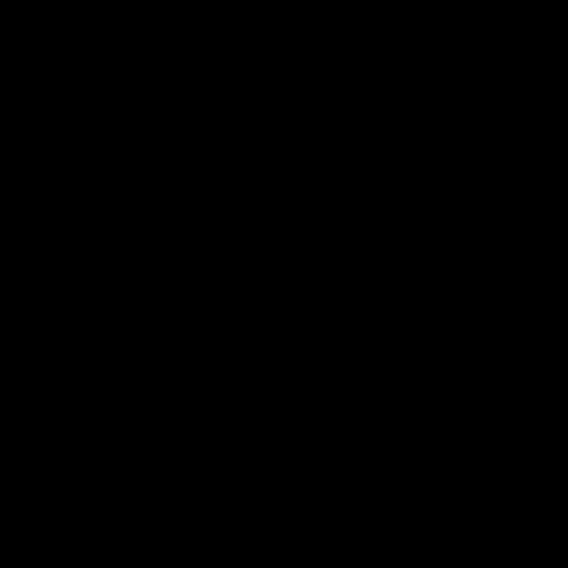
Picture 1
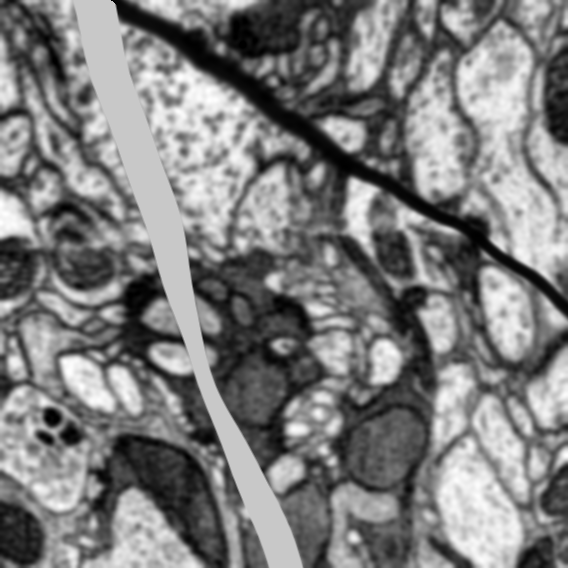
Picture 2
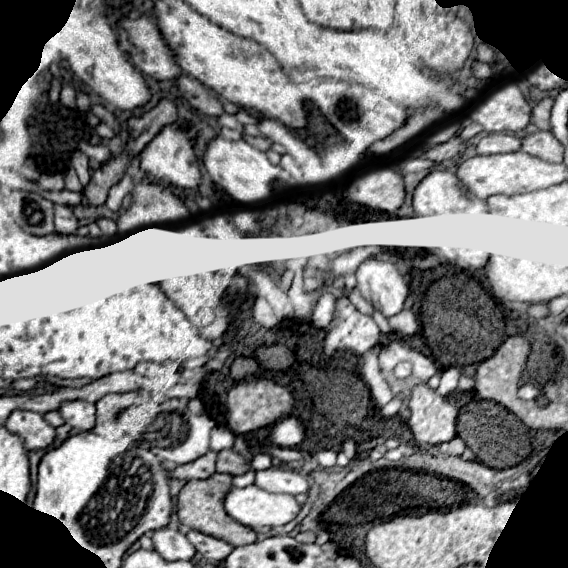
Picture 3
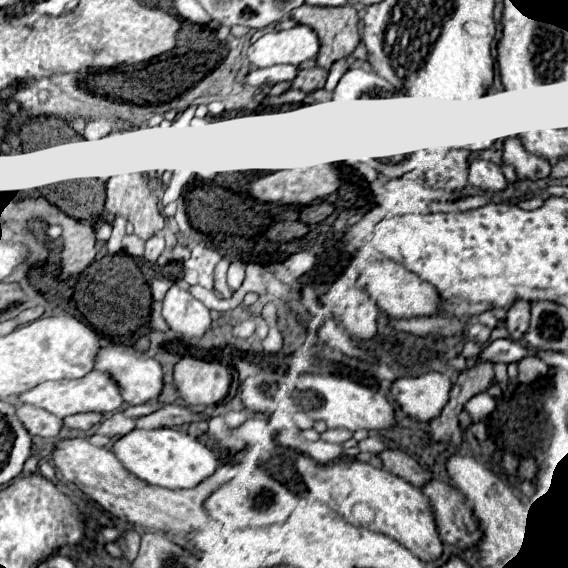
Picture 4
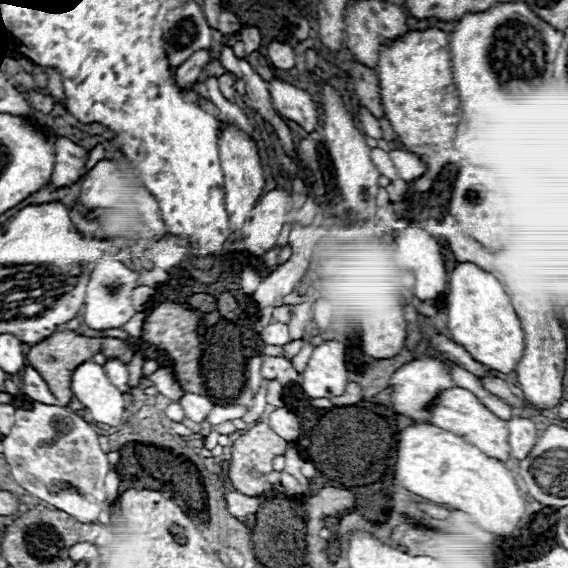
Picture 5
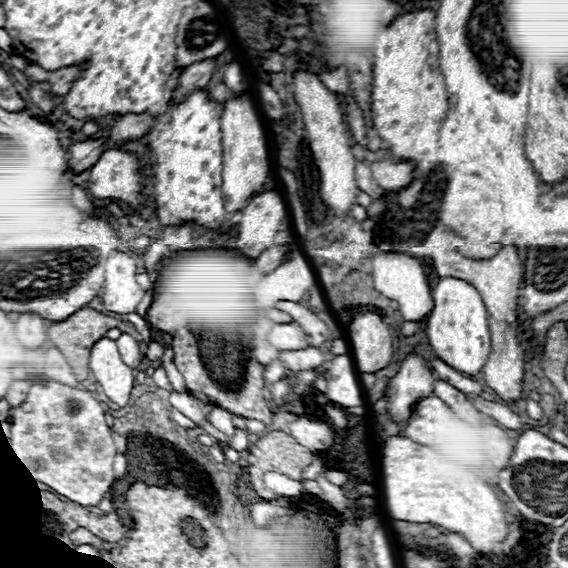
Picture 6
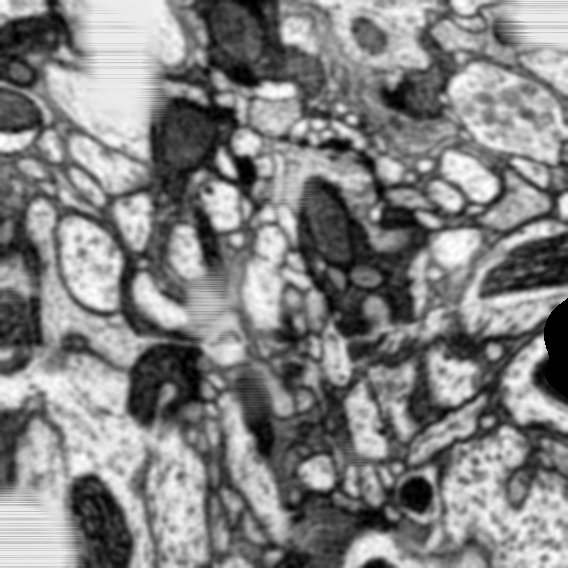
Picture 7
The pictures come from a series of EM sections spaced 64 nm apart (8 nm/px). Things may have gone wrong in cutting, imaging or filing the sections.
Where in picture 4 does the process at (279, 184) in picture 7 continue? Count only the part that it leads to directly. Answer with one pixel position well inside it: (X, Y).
(202, 263)

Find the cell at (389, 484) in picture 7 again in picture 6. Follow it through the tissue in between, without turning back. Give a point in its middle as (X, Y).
(232, 77)

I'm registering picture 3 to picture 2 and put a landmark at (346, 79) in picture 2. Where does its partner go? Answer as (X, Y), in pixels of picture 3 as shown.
(130, 111)

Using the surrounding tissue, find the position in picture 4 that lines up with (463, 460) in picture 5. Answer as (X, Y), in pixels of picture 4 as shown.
(48, 366)

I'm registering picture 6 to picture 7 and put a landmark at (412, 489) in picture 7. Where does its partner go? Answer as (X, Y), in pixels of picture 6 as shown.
(203, 44)

